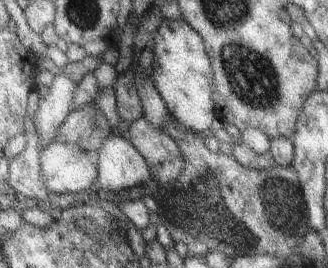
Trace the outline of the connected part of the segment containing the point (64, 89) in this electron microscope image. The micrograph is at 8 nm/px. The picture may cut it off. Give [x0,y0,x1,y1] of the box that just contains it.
[32,71,78,149]

